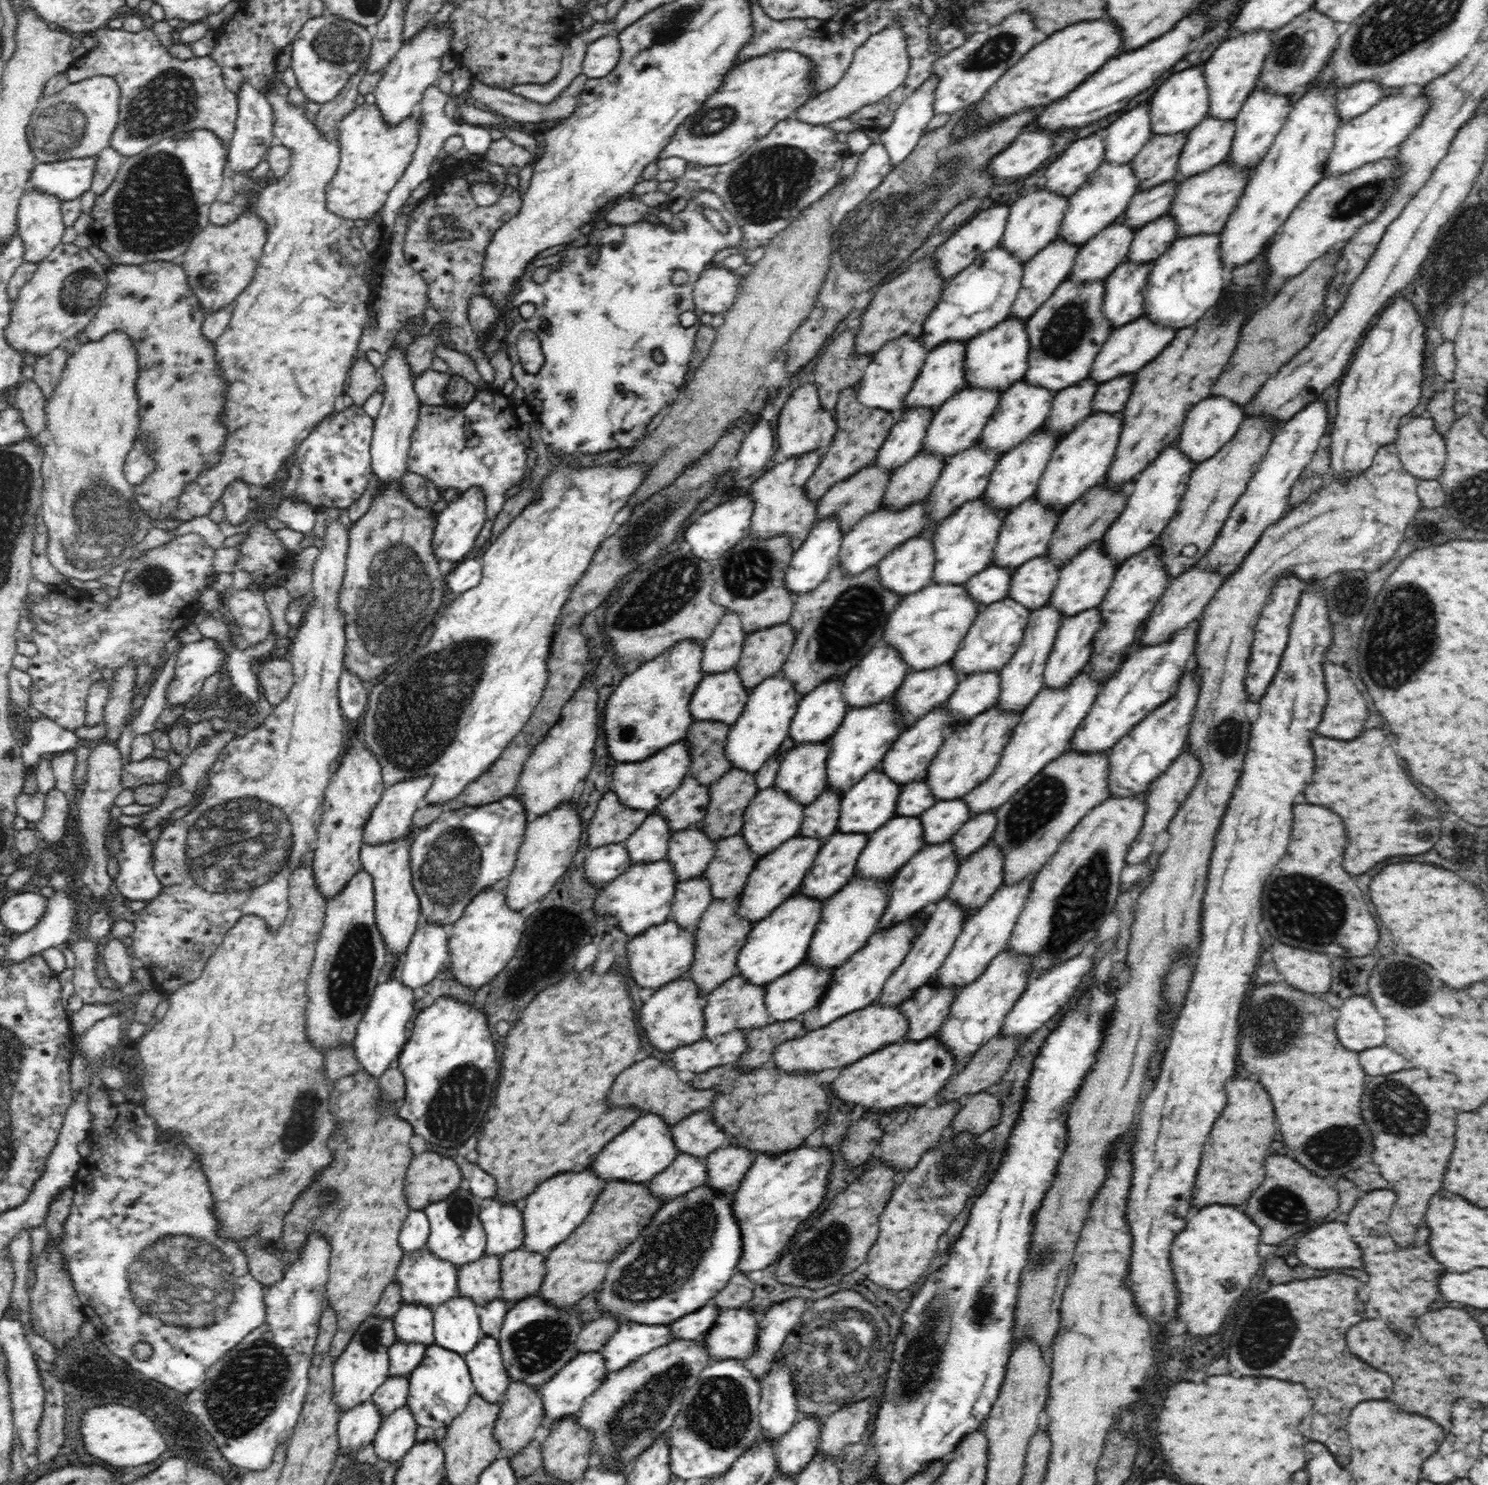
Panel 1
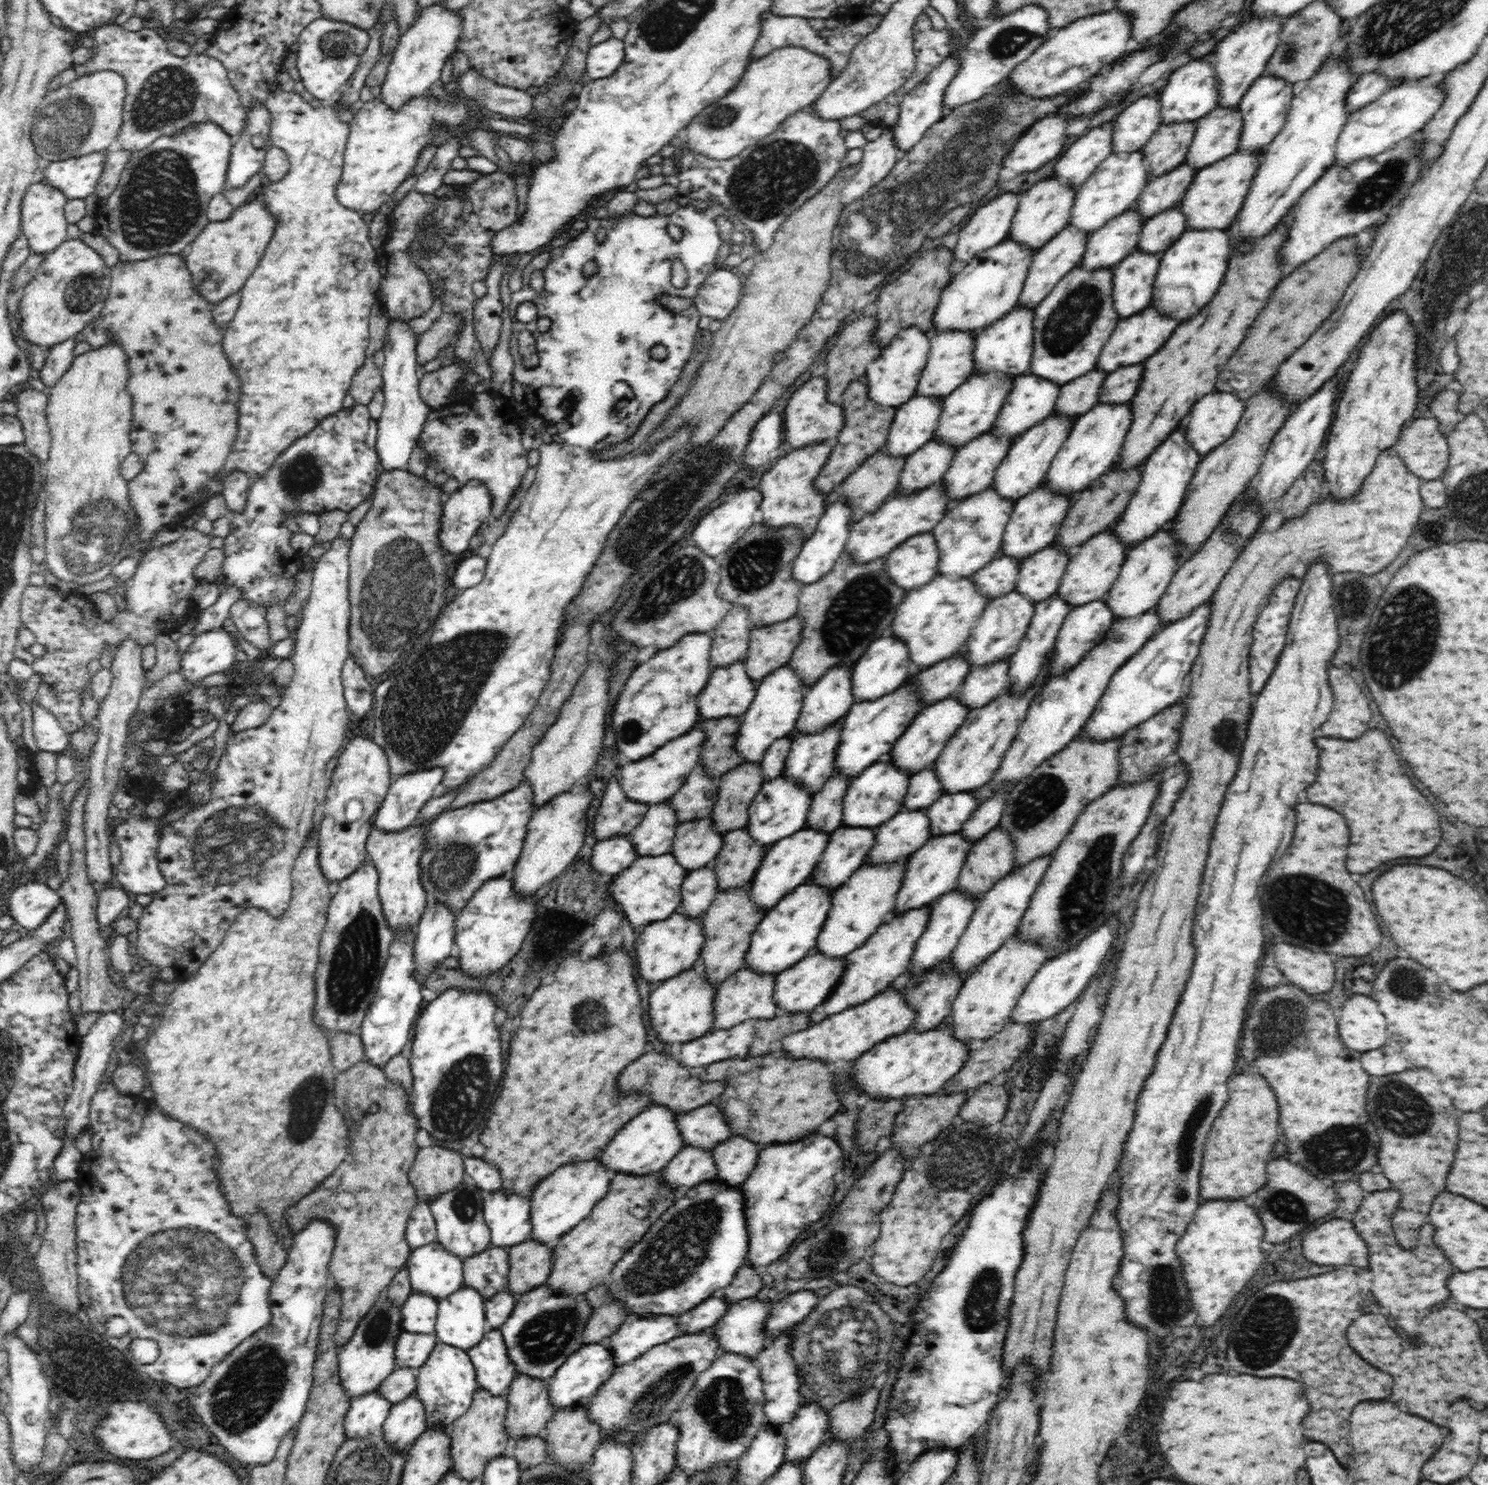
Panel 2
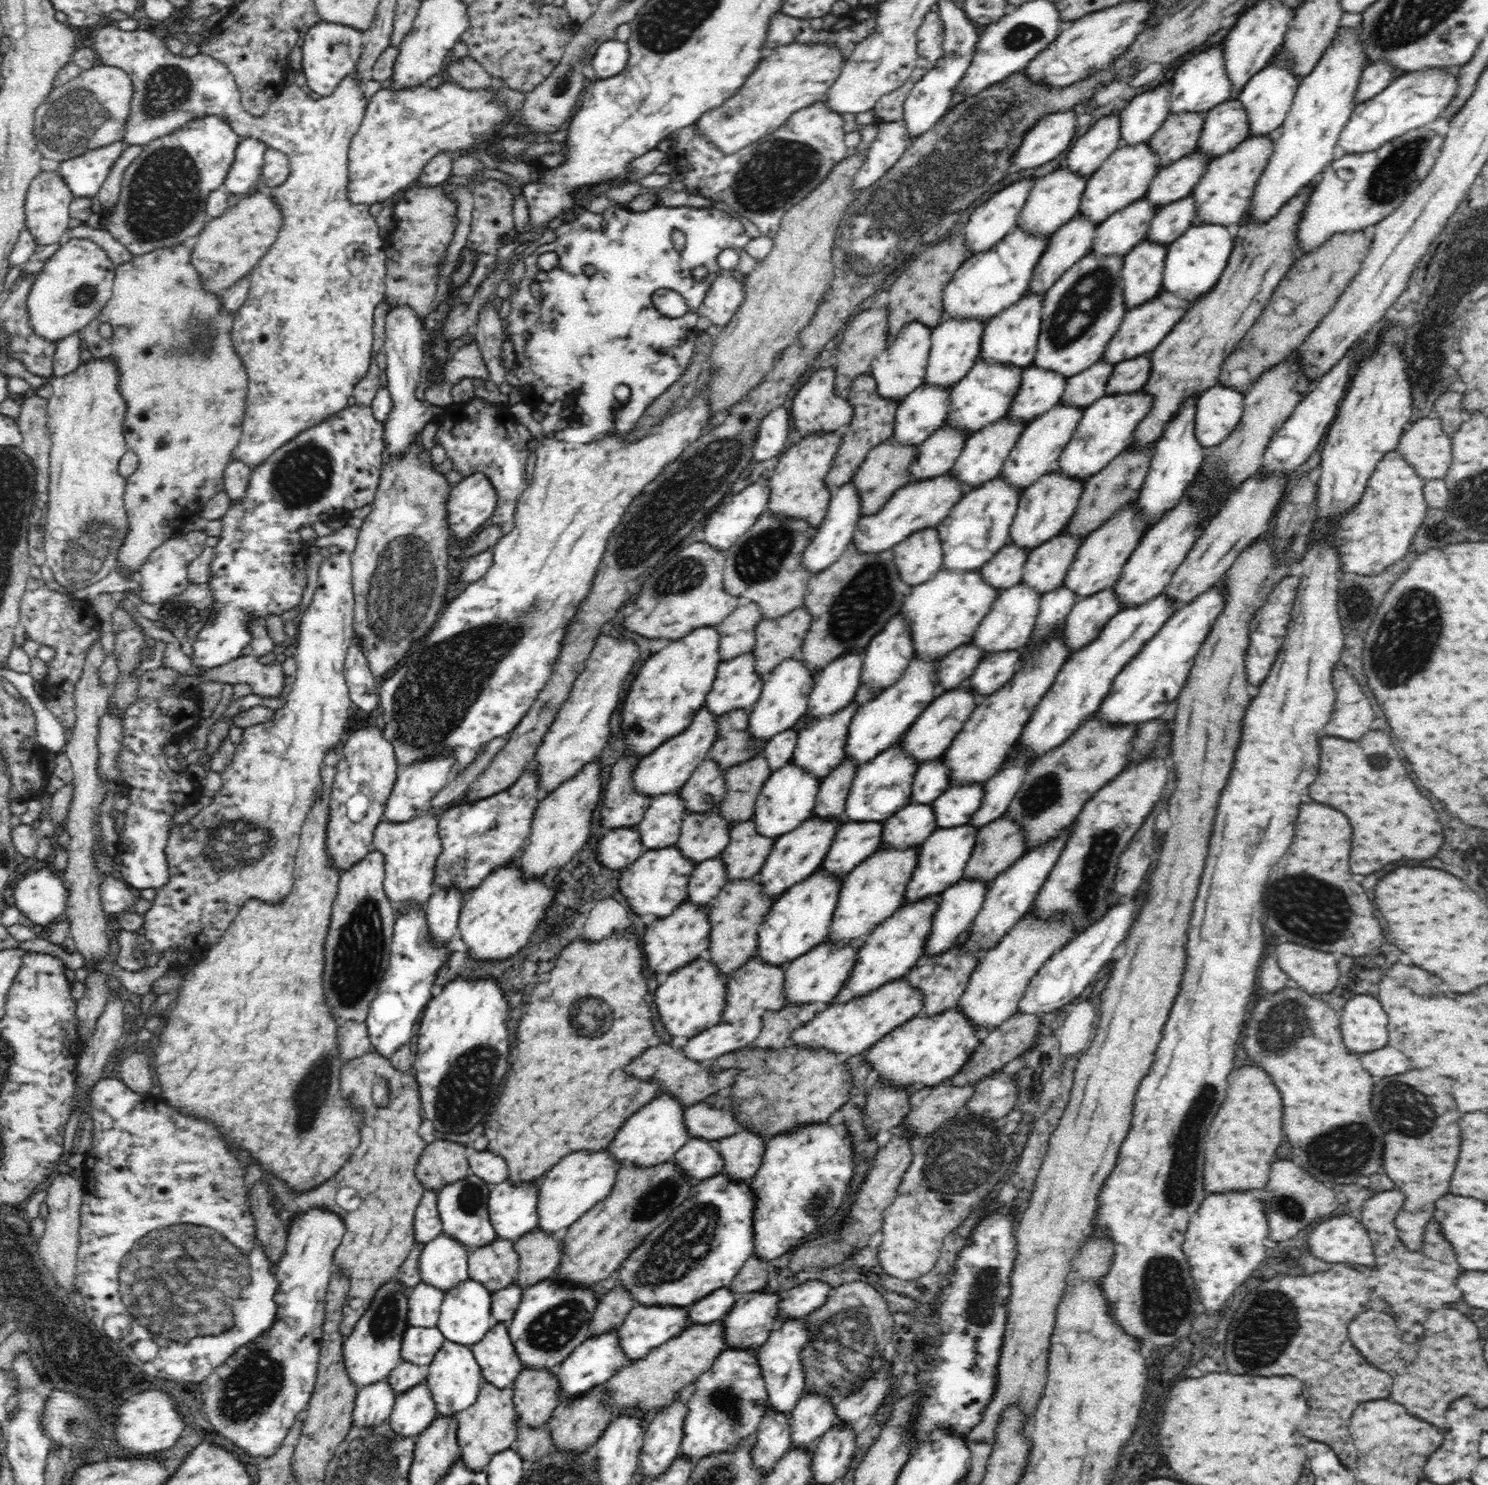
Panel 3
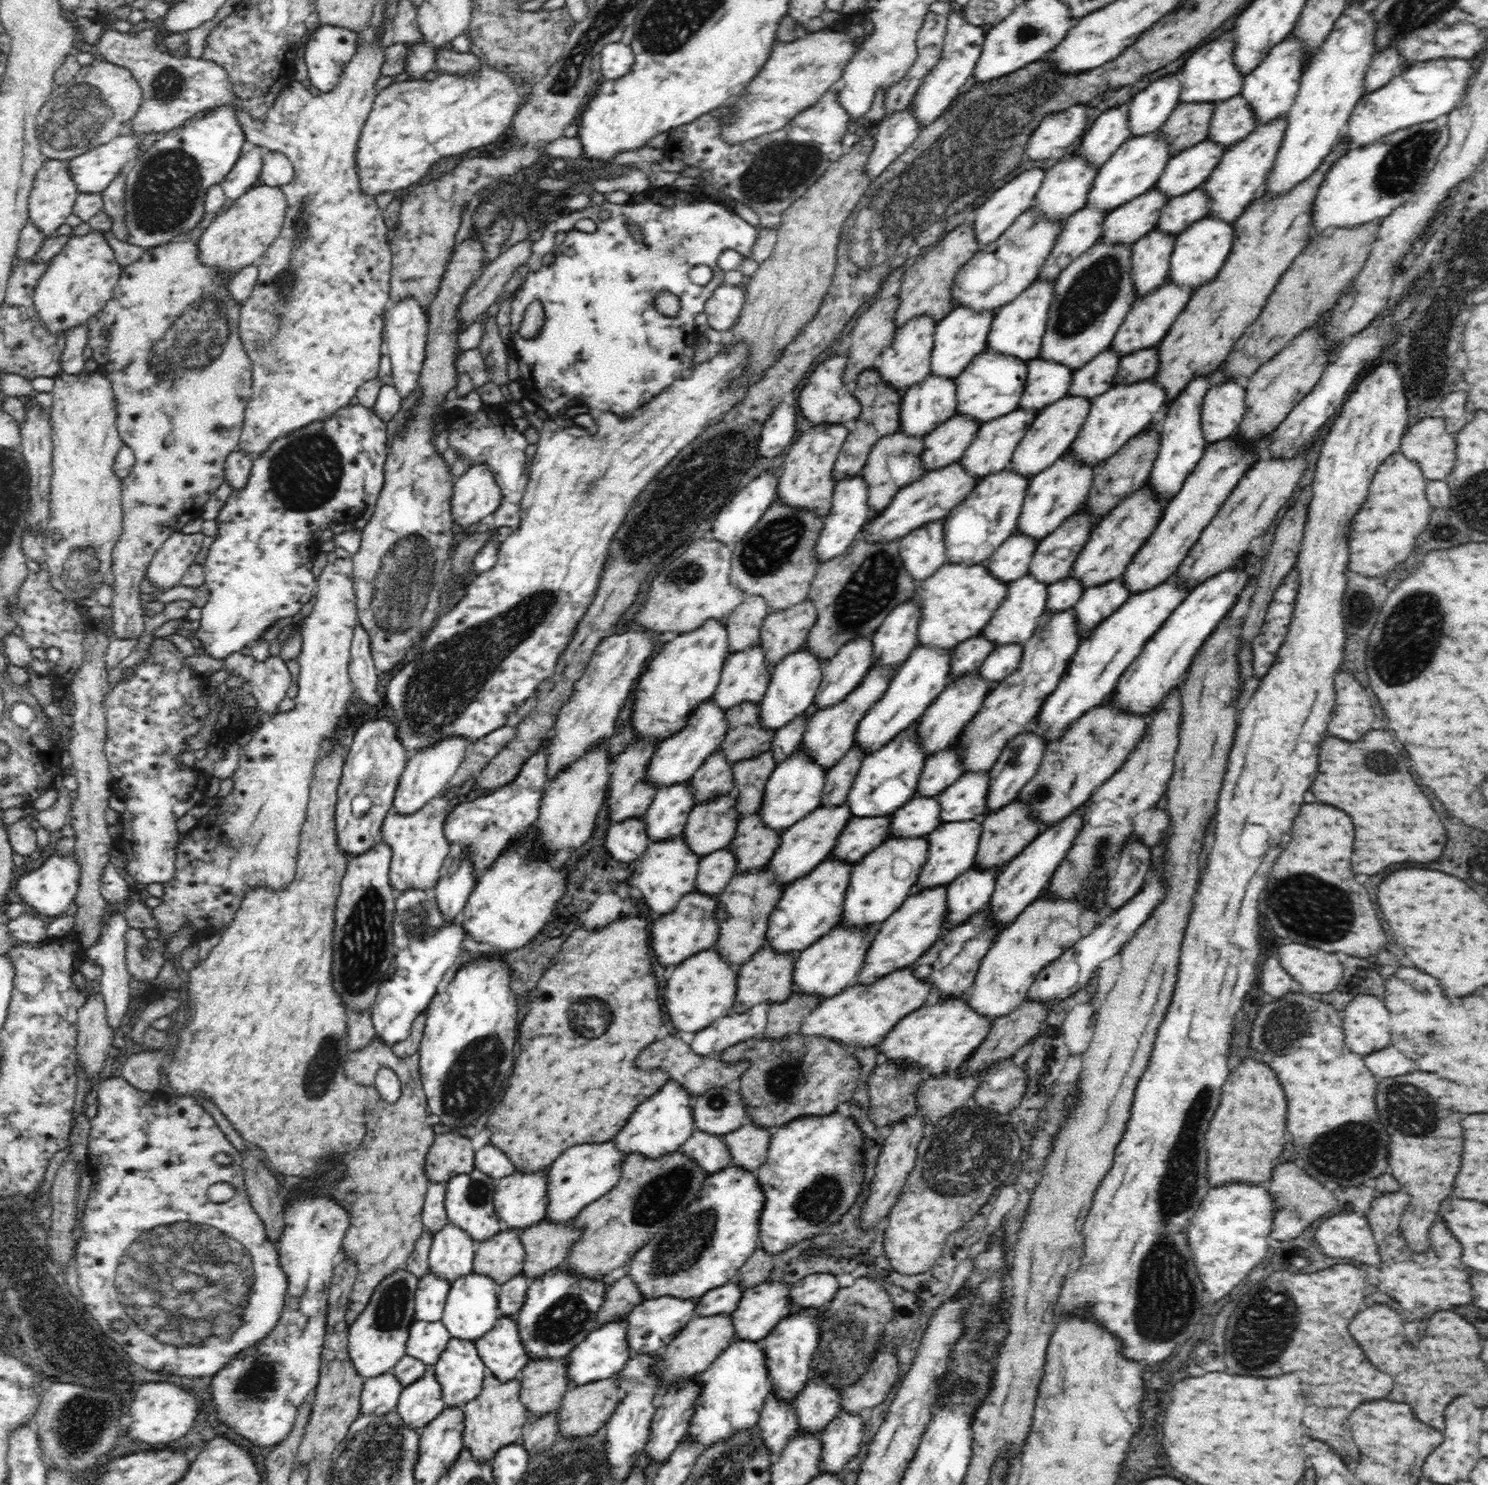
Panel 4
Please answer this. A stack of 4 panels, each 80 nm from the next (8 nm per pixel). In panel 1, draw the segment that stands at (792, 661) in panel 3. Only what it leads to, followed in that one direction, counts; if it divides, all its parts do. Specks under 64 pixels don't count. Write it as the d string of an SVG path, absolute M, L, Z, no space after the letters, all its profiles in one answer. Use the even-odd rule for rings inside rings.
M781 672L764 679L751 689L747 704L732 724L727 738L726 758L733 764L733 768L742 767L743 770L754 772L762 768L764 762L779 750L782 742L789 736L800 698L802 696L795 690L794 683Z

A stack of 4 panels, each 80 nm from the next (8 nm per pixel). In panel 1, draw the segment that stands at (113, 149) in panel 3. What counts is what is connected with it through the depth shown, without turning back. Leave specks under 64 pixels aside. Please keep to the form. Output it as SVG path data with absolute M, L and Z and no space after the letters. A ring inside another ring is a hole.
M97 157L70 158L58 162L36 164L29 189L54 194L63 201L78 199L90 190Z

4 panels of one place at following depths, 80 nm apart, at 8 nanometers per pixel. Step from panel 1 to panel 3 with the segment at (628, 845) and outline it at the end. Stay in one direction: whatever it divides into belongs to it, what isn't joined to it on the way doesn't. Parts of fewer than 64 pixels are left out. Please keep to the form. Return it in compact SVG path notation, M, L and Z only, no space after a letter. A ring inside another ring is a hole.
M679 791L674 794L660 794L653 798L637 826L644 850L675 846L686 814L688 810L685 809L684 801L679 797Z

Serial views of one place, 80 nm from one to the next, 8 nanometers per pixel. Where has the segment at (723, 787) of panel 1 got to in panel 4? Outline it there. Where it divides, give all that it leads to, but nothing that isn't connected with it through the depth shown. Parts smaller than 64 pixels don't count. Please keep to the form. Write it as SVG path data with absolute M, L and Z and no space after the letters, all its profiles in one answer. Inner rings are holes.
M768 750L754 758L736 761L732 765L732 795L737 800L737 813L742 817L754 814L762 804L767 780L777 765L773 754L772 750Z

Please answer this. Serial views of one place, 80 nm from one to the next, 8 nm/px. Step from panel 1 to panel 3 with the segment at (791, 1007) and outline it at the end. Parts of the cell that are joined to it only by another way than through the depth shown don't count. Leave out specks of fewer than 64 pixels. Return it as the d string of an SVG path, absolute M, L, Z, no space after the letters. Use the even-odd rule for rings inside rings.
M819 944L786 965L784 974L784 994L789 1004L810 1004L810 1002L830 1003L851 980L855 966L859 964L860 950L836 948L832 944Z

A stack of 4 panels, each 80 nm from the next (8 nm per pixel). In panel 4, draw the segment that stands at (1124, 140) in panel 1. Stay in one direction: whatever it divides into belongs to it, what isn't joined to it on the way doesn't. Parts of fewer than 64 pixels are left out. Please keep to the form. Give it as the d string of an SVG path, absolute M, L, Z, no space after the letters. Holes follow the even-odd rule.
M1174 73L1174 76L1167 76L1167 77L1160 77L1159 79L1152 81L1147 87L1144 87L1139 93L1135 94L1133 98L1130 100L1130 103L1128 104L1129 110L1130 110L1130 118L1131 118L1131 136L1140 136L1142 134L1150 134L1150 132L1154 131L1160 131L1161 127L1167 122L1168 117L1170 116L1170 113L1180 104L1179 102L1179 94L1180 89L1182 89L1181 82L1178 82L1178 78L1176 78L1176 73Z

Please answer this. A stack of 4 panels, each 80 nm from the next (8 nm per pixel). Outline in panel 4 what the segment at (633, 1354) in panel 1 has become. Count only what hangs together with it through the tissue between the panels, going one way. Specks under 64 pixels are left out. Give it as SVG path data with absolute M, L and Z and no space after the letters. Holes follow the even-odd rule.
M658 1296L652 1300L644 1299L627 1315L627 1342L630 1343L632 1354L655 1354L659 1349L670 1344L676 1335L692 1320L698 1298L674 1298Z

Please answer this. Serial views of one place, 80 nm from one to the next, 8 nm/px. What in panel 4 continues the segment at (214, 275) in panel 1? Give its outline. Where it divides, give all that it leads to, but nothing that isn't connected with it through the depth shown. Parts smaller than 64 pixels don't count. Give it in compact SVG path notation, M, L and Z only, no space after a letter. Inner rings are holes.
M260 182L236 199L231 207L220 212L197 240L199 261L208 267L223 268L239 274L244 268L255 264L268 246L278 238L287 209L286 197L280 186L268 186Z

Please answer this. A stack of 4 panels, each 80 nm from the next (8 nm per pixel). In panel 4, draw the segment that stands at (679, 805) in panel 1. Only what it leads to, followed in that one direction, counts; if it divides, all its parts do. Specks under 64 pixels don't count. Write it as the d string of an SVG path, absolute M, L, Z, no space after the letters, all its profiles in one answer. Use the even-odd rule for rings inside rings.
M722 752L710 755L689 780L696 805L704 804L733 792L732 762L728 762Z

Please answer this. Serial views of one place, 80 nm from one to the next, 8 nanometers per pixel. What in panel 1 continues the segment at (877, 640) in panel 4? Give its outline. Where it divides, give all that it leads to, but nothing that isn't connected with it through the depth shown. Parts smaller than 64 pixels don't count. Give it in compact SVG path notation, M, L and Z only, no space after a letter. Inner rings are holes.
M887 644L886 646L876 646L876 648L872 648L872 652L868 656L864 656L854 668L843 676L841 691L845 703L849 708L860 708L860 706L872 706L873 703L890 699L902 684L904 677L914 671L916 670L908 666L901 656L896 654L895 648Z

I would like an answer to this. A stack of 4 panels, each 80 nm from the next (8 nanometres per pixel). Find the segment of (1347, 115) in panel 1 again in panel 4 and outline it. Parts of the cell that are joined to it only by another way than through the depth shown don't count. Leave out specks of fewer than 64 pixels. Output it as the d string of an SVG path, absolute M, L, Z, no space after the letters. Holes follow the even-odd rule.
M1396 46L1376 54L1365 74L1363 95L1370 94L1382 86L1386 86L1402 69L1406 67Z

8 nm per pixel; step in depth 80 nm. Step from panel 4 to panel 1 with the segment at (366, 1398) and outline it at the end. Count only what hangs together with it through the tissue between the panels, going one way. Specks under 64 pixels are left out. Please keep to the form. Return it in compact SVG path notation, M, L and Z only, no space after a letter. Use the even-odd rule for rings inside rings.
M371 1399L343 1412L339 1418L339 1455L356 1453L375 1440L383 1416Z

